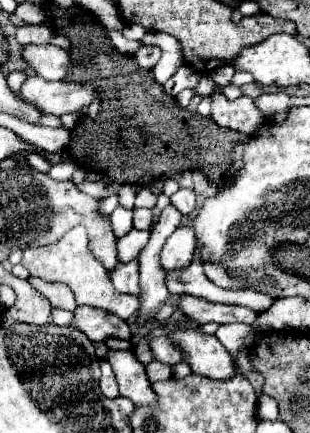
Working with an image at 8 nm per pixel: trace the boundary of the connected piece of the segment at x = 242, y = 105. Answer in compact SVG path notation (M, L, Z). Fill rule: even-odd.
M217 92L213 94L211 118L219 126L239 130L247 136L257 130L257 124L265 122L265 114L255 106L252 98L242 95L235 100L229 100Z

